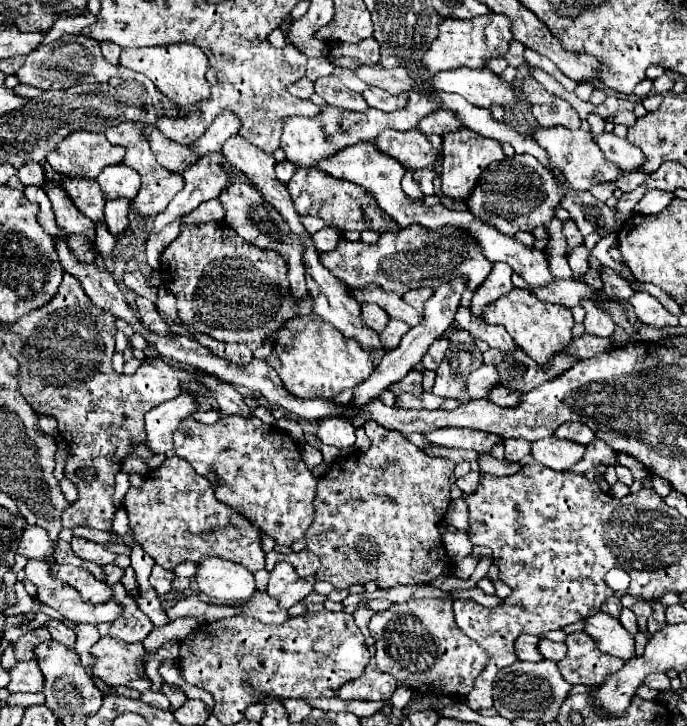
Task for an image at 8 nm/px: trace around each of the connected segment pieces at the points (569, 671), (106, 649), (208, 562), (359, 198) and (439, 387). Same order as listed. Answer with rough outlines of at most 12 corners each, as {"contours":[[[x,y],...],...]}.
{"contours":[[[588,632],[566,638],[566,682],[600,686],[624,662],[598,652]],[[102,636],[92,674],[110,686],[140,678],[140,642]],[[206,558],[196,572],[200,592],[246,600],[254,576],[240,564]],[[316,168],[286,188],[298,214],[380,234],[398,224],[364,190]],[[452,330],[432,394],[466,404],[468,376],[482,366],[470,332]]]}

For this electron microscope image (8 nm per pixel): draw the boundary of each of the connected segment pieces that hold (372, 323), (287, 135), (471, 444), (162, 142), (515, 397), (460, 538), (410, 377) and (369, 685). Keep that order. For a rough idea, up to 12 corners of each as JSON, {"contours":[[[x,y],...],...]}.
{"contours":[[[362,304],[362,320],[382,332],[388,316],[376,304]],[[424,94],[402,110],[324,106],[282,120],[280,148],[314,166],[386,128],[414,130],[438,110]],[[470,428],[424,432],[434,446],[490,452],[500,440]],[[156,126],[142,134],[162,168],[184,174],[200,156],[168,140]],[[496,386],[488,400],[514,408],[524,394],[506,386]],[[467,531],[442,535],[448,557],[456,563],[473,549]],[[412,370],[390,392],[422,394],[422,372]],[[374,648],[358,680],[338,688],[342,700],[388,700],[396,680],[376,668]]]}

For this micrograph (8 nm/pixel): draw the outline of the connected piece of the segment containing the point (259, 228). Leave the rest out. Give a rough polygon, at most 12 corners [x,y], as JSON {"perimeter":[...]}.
{"perimeter":[[248,182],[222,194],[224,222],[278,252],[292,294],[306,296],[302,238]]}

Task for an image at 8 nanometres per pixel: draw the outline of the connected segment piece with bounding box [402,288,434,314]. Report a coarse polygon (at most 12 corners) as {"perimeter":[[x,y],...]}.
{"perimeter":[[430,288],[406,292],[402,298],[422,314],[434,290]]}

